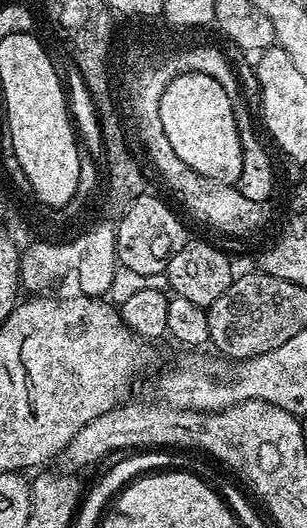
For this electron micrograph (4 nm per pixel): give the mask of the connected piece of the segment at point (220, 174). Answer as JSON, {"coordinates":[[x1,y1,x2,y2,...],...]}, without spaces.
{"coordinates":[[182,72,163,90,159,116,171,148,187,166,215,182,236,185,242,170,243,150,231,98,227,98,219,82,207,74]]}

